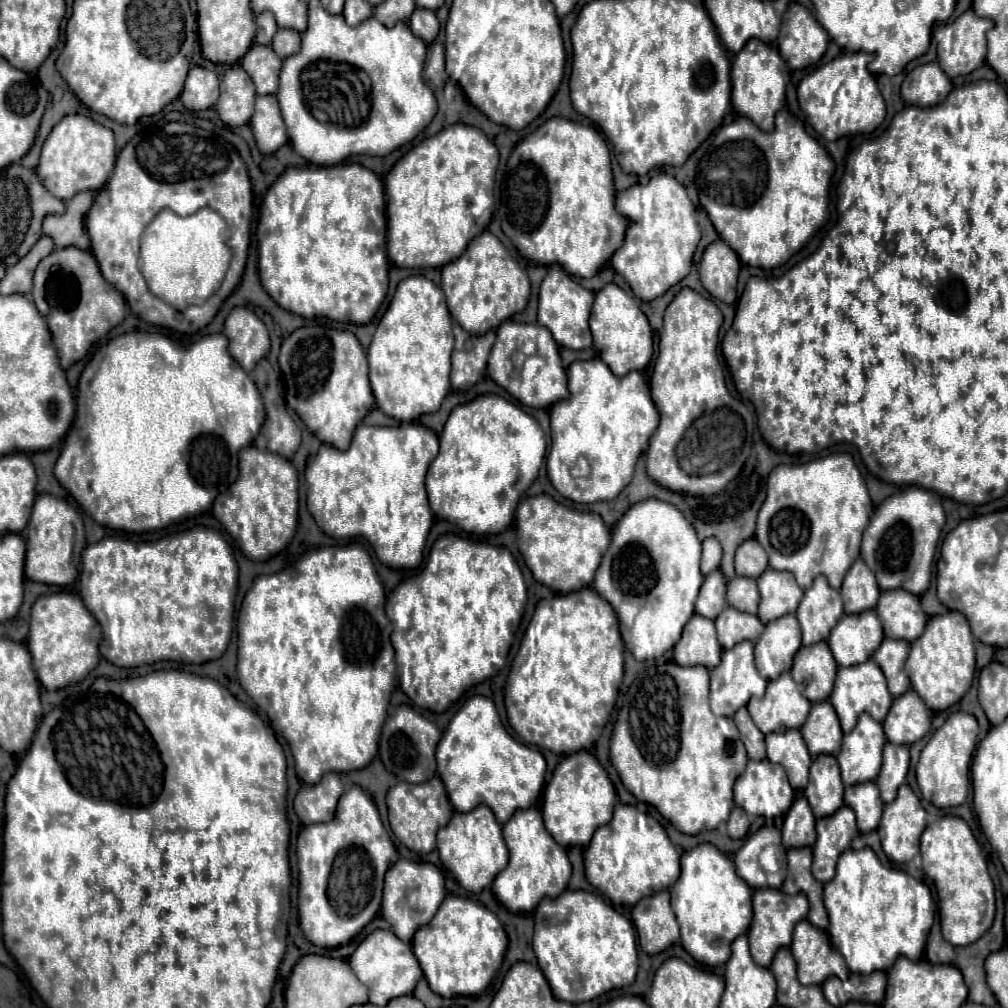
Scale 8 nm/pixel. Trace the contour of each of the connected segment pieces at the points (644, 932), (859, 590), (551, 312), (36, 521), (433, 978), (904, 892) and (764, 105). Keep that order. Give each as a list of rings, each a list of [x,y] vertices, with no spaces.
[[[668,891],[640,899],[632,909],[632,921],[638,931],[640,949],[648,955],[668,949],[680,937]]]
[[[856,559],[854,565],[848,569],[844,583],[840,587],[840,595],[844,601],[846,613],[858,613],[874,609],[874,603],[878,603],[878,583],[874,573],[866,567],[862,559]]]
[[[552,265],[548,275],[540,285],[538,303],[538,325],[550,329],[554,341],[566,349],[586,349],[592,345],[592,333],[588,327],[590,309],[594,303],[594,293],[578,285],[562,267]]]
[[[38,495],[26,531],[26,577],[46,585],[70,585],[80,573],[80,553],[86,545],[84,523],[74,505],[54,495]]]
[[[448,895],[434,919],[424,925],[412,941],[430,989],[442,997],[482,995],[494,973],[500,969],[508,945],[506,931],[498,917],[468,897]]]
[[[864,847],[860,851],[848,849],[840,855],[834,879],[824,885],[824,905],[830,917],[828,933],[832,945],[844,955],[848,969],[862,975],[868,975],[878,969],[880,971],[890,969],[896,957],[900,955],[914,961],[920,959],[924,953],[928,931],[934,921],[934,901],[930,889],[924,883],[916,881],[906,871],[884,867],[870,847]]]
[[[750,39],[732,63],[732,105],[740,115],[752,119],[762,131],[774,131],[776,111],[784,105],[786,85],[780,69],[782,59],[778,49],[762,43],[760,39]]]

